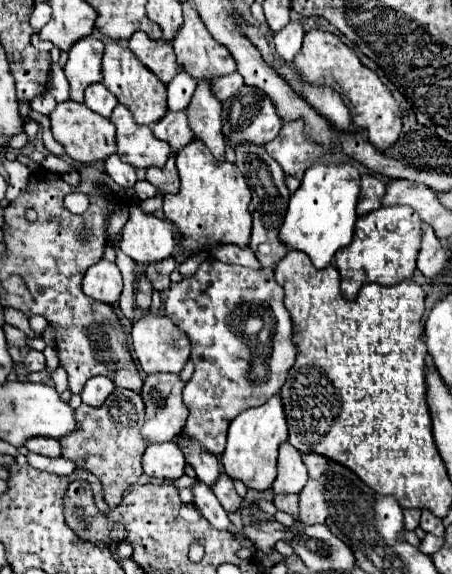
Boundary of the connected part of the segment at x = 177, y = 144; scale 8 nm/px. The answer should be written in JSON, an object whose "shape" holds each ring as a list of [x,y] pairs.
{"shape":[[[169,110],[159,122],[151,124],[151,130],[153,130],[153,134],[157,138],[167,142],[172,150],[183,148],[193,138],[193,132],[191,132],[191,128],[187,124],[185,110],[179,110],[179,112]]]}

